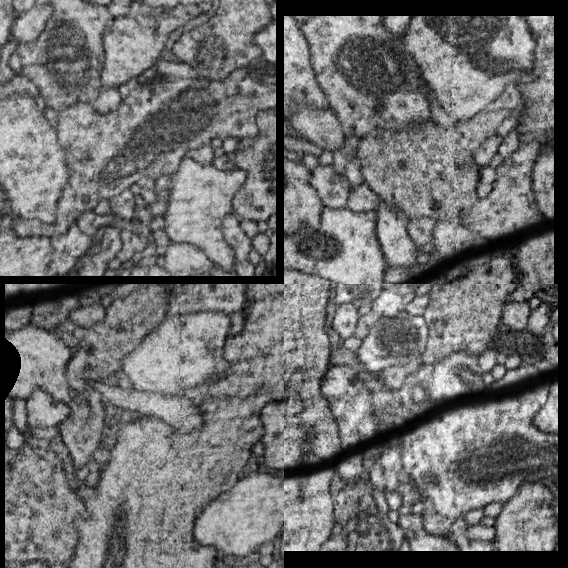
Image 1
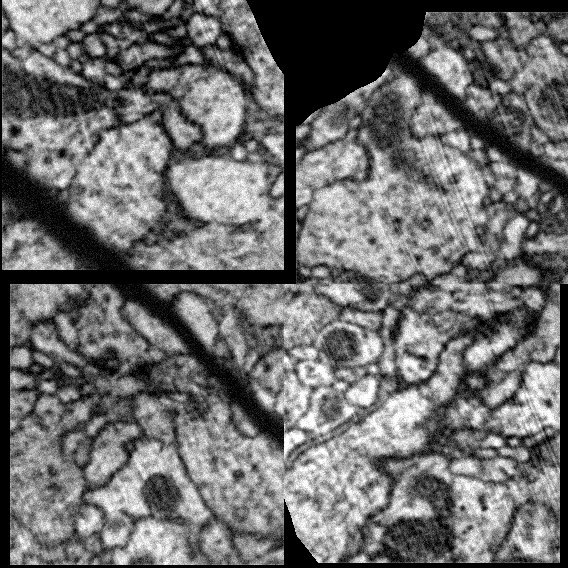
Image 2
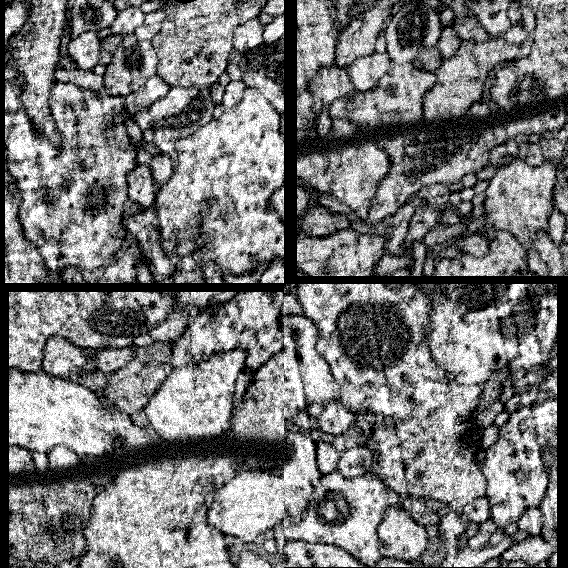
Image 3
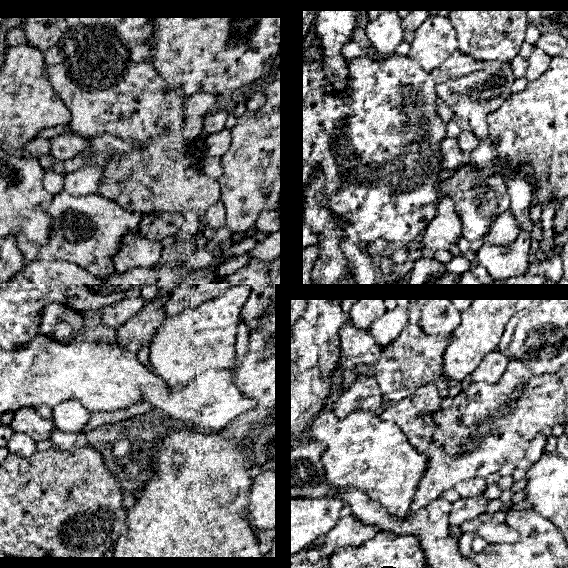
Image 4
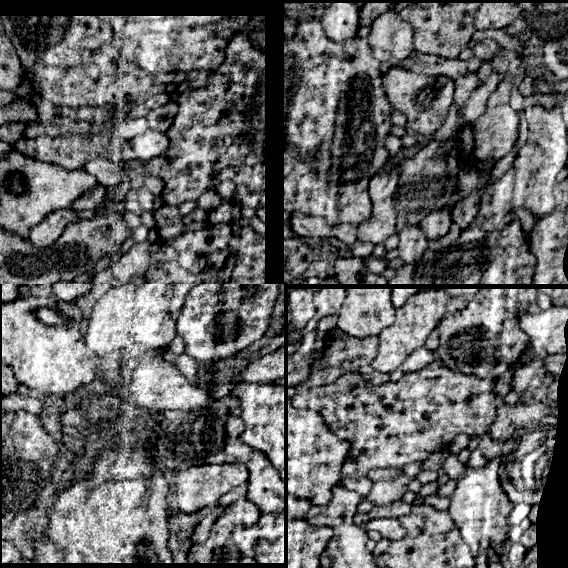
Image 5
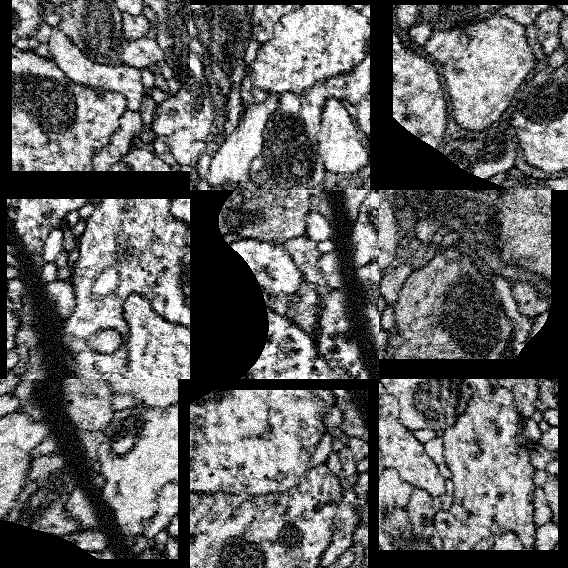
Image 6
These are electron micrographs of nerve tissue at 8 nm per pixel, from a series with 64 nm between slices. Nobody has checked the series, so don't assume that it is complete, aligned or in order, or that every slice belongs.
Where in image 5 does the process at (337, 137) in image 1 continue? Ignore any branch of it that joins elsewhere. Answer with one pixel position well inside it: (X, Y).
(20, 111)

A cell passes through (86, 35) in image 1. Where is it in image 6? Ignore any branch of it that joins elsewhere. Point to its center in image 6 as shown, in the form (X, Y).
(423, 508)

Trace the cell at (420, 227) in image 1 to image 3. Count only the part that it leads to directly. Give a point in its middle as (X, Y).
(426, 512)

